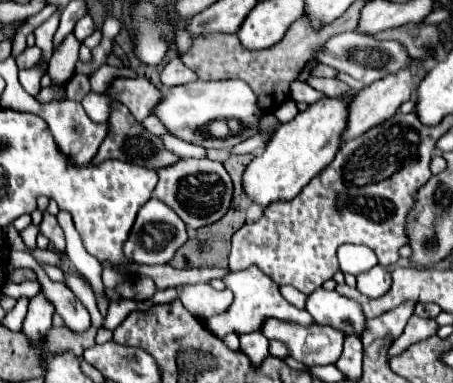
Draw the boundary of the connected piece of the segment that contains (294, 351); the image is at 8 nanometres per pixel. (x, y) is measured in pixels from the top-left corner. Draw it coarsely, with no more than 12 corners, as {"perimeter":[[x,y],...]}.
{"perimeter":[[266,320],[262,334],[282,340],[306,366],[334,364],[342,332],[316,322],[310,328]]}

